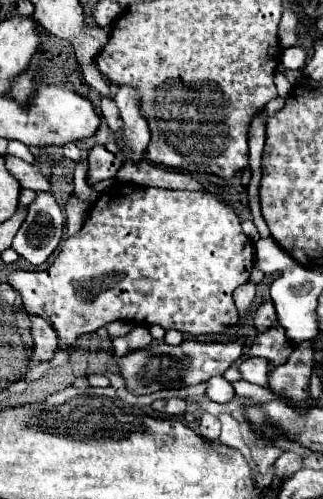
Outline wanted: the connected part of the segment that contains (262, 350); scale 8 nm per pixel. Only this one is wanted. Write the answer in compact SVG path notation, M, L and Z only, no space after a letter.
M275 323L269 331L257 335L257 339L249 349L249 357L265 357L269 361L269 369L273 369L279 363L287 361L291 349L293 349L293 343L289 343L281 325Z

